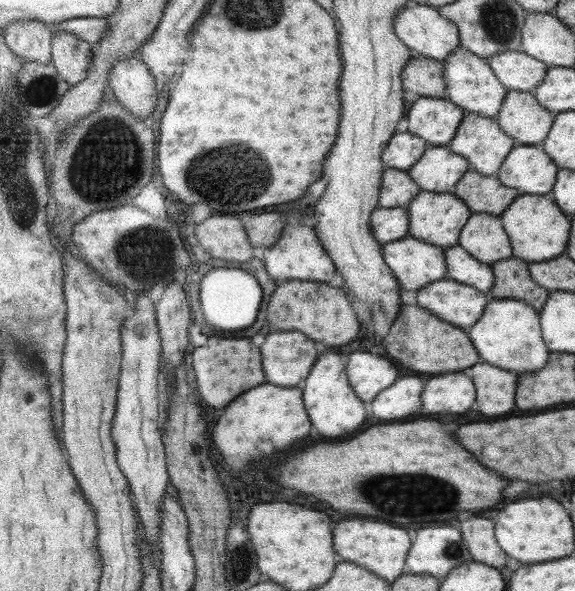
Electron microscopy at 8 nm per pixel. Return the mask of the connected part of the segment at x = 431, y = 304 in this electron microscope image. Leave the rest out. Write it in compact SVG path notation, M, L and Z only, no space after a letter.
M450 278L430 282L416 294L418 307L456 327L470 327L490 298L478 289Z

